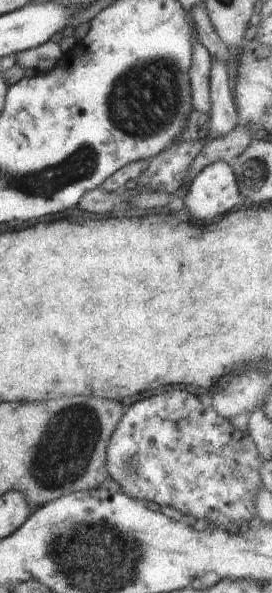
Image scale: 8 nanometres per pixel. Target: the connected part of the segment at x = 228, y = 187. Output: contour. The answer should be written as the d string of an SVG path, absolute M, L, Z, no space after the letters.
M227 162L206 166L190 180L188 187L185 198L182 198L184 207L200 224L211 222L221 214L227 215L237 206L246 205L237 188L233 168Z

